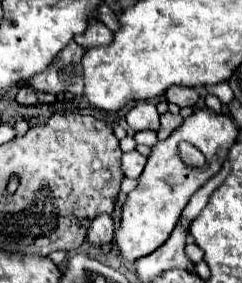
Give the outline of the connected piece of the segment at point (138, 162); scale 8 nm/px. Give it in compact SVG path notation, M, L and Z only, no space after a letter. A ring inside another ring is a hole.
M136 150L122 154L122 170L126 178L138 178L144 170L144 164L146 164L146 158Z

